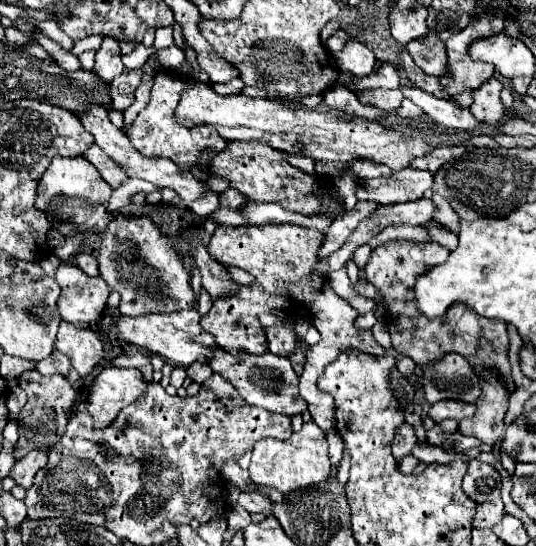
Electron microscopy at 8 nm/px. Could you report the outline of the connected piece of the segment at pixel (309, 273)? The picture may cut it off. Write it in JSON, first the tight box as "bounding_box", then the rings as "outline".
{"bounding_box":[201,225,385,433],"outline":[[[219,225],[209,241],[209,253],[223,265],[237,265],[255,275],[255,281],[251,285],[239,285],[239,293],[233,297],[227,295],[213,299],[209,313],[201,317],[201,327],[215,335],[215,341],[223,351],[241,357],[239,349],[243,349],[247,355],[261,355],[269,347],[257,311],[289,311],[291,317],[303,315],[303,319],[315,319],[315,327],[321,333],[321,343],[310,346],[306,353],[303,375],[299,379],[299,393],[309,403],[313,421],[327,433],[335,425],[335,403],[331,395],[317,389],[317,379],[323,373],[323,367],[335,361],[345,349],[357,349],[369,355],[385,355],[385,349],[373,339],[371,331],[359,331],[355,327],[355,319],[359,317],[357,309],[331,289],[327,275],[315,271],[321,241],[323,233],[319,229],[299,225]]]}

